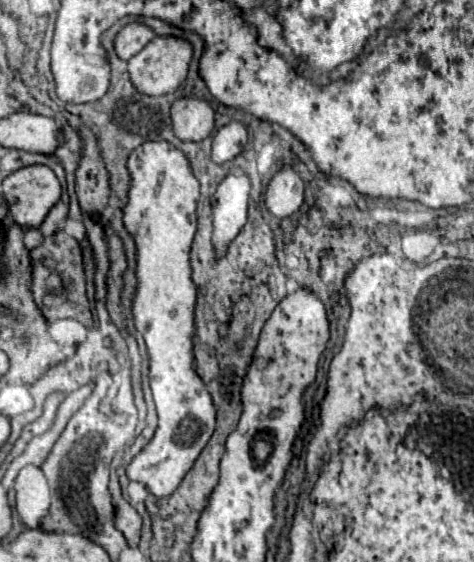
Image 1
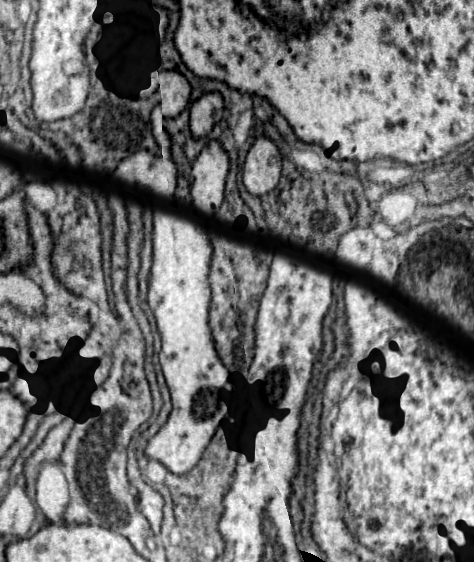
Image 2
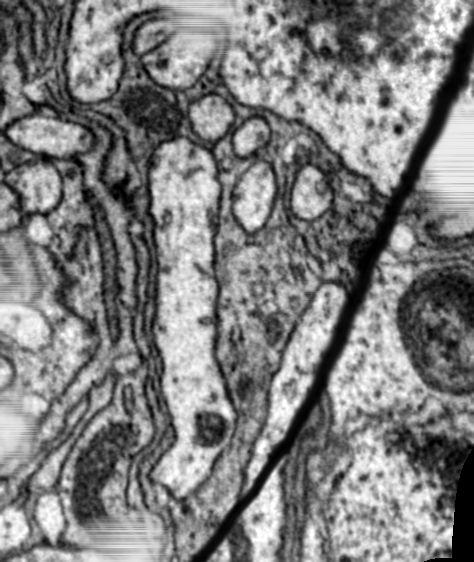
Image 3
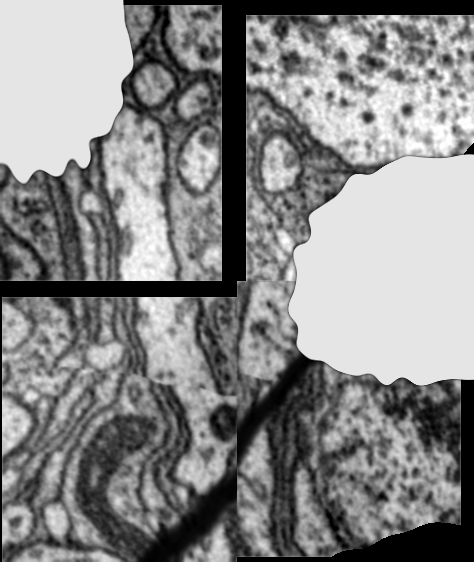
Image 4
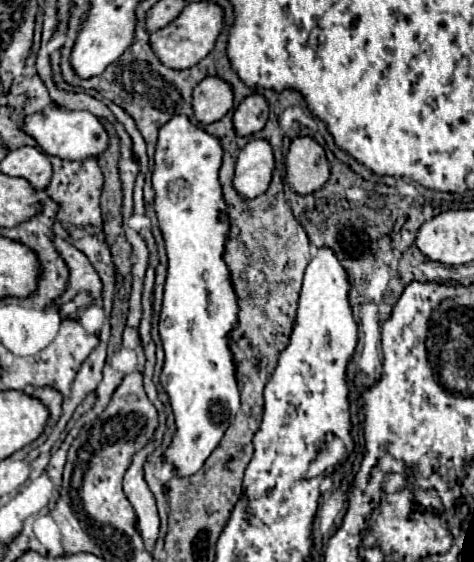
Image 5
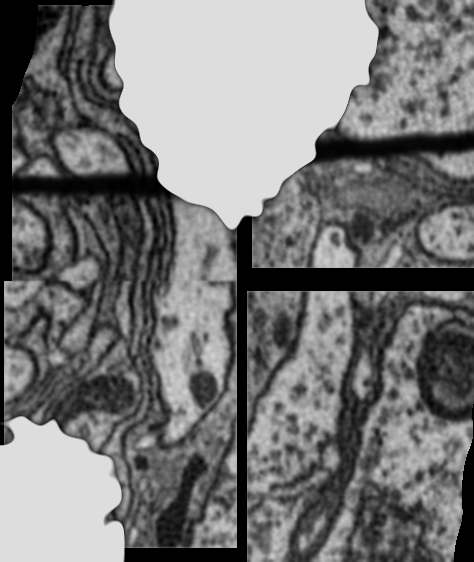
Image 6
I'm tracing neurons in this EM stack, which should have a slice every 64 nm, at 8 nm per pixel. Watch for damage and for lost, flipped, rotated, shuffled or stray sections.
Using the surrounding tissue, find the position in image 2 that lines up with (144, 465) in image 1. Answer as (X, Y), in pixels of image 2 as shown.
(158, 446)

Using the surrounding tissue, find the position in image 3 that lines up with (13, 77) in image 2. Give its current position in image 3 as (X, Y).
(45, 65)

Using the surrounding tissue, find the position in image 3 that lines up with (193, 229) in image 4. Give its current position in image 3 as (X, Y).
(246, 259)

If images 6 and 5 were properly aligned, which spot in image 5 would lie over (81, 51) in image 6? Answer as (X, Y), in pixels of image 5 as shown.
(54, 39)

